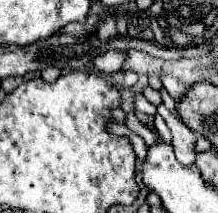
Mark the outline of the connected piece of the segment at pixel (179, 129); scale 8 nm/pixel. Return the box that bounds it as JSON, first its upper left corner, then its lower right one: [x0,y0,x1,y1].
[158,104,196,166]

